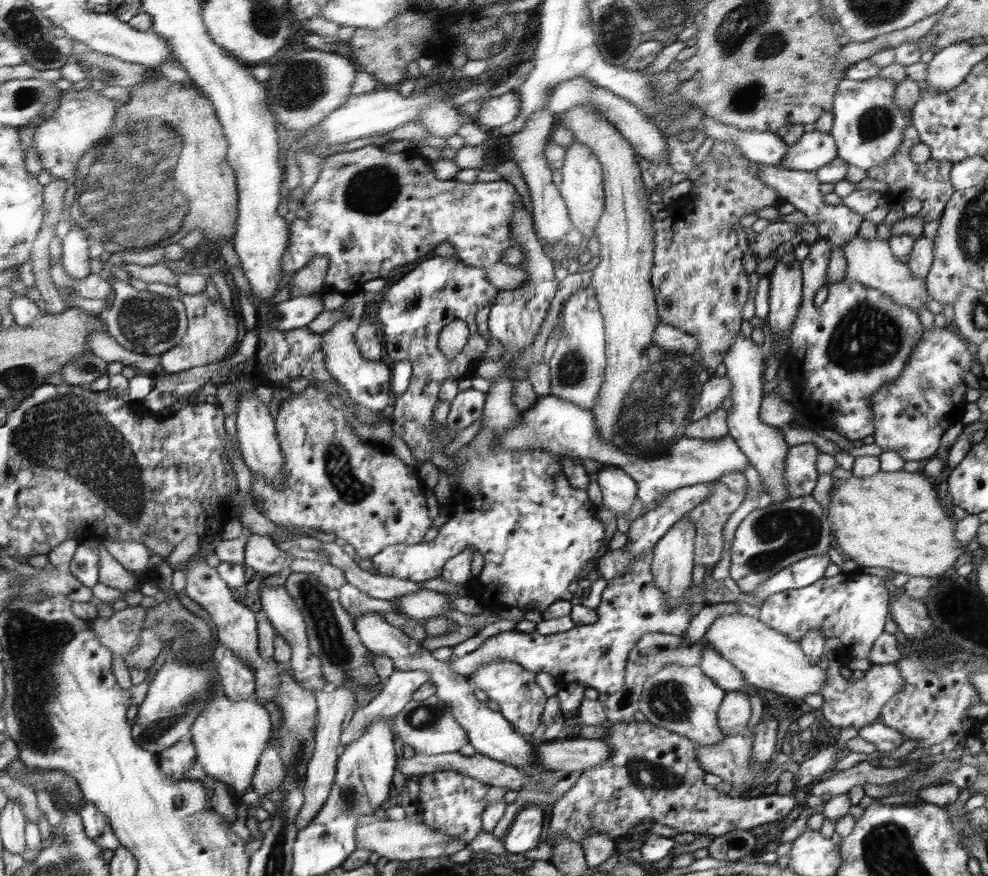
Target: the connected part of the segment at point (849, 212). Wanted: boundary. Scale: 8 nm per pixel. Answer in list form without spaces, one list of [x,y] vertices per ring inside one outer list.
[[[760,163],[756,176],[760,180],[766,181],[772,188],[776,188],[776,192],[780,194],[784,202],[790,202],[794,205],[795,210],[803,212],[810,223],[814,223],[819,228],[820,235],[828,240],[832,246],[842,247],[846,241],[850,241],[858,237],[858,230],[864,220],[861,214],[857,214],[850,207],[840,205],[828,205],[824,202],[824,195],[820,190],[820,180],[816,176],[816,171],[808,172],[808,170],[790,170],[784,166],[774,166]]]

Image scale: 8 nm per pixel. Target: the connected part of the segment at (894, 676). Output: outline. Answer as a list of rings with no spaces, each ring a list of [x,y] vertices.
[[[836,651],[829,654],[828,684],[822,690],[824,703],[820,706],[822,716],[836,728],[852,727],[860,731],[868,724],[879,720],[884,704],[892,699],[898,692],[904,690],[904,678],[900,674],[900,668],[894,664],[873,664],[862,675],[856,677],[854,683],[842,677],[840,673],[843,665],[836,656]]]

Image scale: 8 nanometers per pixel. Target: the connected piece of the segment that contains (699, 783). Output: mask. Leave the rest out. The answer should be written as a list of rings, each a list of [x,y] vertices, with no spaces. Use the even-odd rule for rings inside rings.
[[[632,719],[632,721],[612,723],[606,720],[599,725],[606,728],[606,736],[601,739],[604,743],[607,742],[611,750],[609,760],[584,770],[576,780],[576,784],[562,798],[556,800],[550,812],[549,836],[553,836],[551,832],[563,832],[567,838],[580,843],[582,850],[584,850],[582,838],[590,830],[605,832],[616,841],[620,839],[627,841],[631,830],[634,830],[640,822],[655,820],[655,823],[678,829],[683,836],[690,834],[692,837],[701,835],[716,837],[732,830],[750,831],[766,823],[782,821],[793,809],[796,809],[796,804],[800,803],[796,795],[787,791],[778,791],[756,798],[732,797],[718,792],[707,781],[706,772],[695,758],[697,749],[694,742],[648,721],[638,722]]]

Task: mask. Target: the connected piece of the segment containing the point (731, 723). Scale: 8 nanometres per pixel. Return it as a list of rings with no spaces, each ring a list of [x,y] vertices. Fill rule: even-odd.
[[[728,691],[718,709],[718,726],[724,735],[741,734],[747,729],[752,708],[750,697],[744,691]]]

